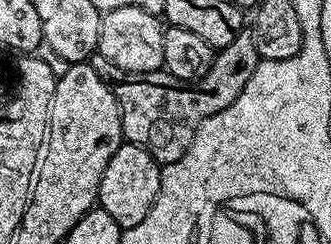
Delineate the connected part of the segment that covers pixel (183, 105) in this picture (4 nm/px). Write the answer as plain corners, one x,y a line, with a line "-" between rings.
243,29
236,41
224,45
215,54
212,69
208,69
208,73
199,79
177,79
165,69
127,73
97,53
91,55
88,62
114,91
118,108
122,110
123,140
143,147
156,162
165,165
180,161
192,145
200,125
204,125
208,117
228,109
228,105
244,93
244,85
248,85
248,77
256,73
260,60
256,53
256,41
252,41
249,30

